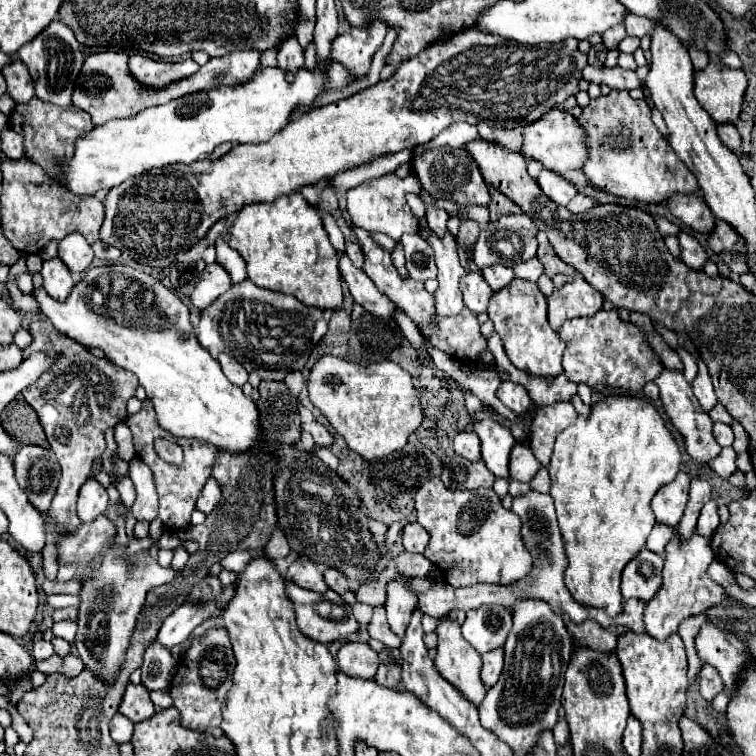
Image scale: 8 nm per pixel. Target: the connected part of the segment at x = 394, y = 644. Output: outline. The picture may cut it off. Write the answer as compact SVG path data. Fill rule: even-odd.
M384 606L374 608L374 616L372 622L368 624L368 634L380 642L384 642L388 648L400 648L400 638L390 630L386 616L384 616Z

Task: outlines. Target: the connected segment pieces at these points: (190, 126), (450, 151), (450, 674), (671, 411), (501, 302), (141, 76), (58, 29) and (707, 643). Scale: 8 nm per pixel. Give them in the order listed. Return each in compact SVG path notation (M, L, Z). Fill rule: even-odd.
M328 58L324 62L318 60L312 70L310 68L296 70L294 82L288 82L286 74L288 72L278 66L262 66L260 64L256 68L254 76L242 84L200 90L200 92L170 100L162 106L146 108L146 110L138 112L136 116L114 118L102 126L94 126L92 132L78 138L74 158L62 162L62 174L64 174L66 188L78 196L94 196L98 190L114 188L114 186L122 184L124 180L138 176L150 168L160 168L160 166L168 166L168 164L176 164L176 162L194 164L202 158L208 158L214 152L214 148L224 142L232 142L232 144L266 142L290 122L290 118L294 116L294 112L298 108L310 108L322 94L342 92L350 84L354 84L358 78L362 78L362 76L352 76L338 60L332 60L332 58Z
M442 146L436 150L428 150L426 154L412 160L412 168L422 182L422 188L430 190L430 194L434 194L436 198L452 198L460 204L480 204L480 206L490 204L488 184L482 178L476 160L464 148Z
M446 614L444 618L438 618L436 634L438 634L438 646L436 646L438 654L436 654L434 664L436 664L438 672L440 672L450 684L454 684L466 698L470 698L470 702L480 704L482 698L484 698L486 692L488 692L486 684L484 684L482 678L480 678L480 666L482 666L480 654L478 654L470 644L464 642L460 624L458 624L454 618L450 618L448 614Z
M664 368L658 376L658 380L654 380L656 386L660 388L660 400L666 408L666 414L670 416L672 424L680 430L680 434L684 436L684 442L686 442L686 450L688 454L700 462L700 464L708 464L710 458L714 458L716 454L720 454L720 446L716 444L714 436L712 436L712 418L700 408L696 396L692 394L692 386L686 382L684 378L684 370L670 370L670 368Z
M514 278L506 288L494 292L488 308L488 316L494 322L494 330L502 338L510 362L516 368L528 370L540 378L558 376L562 372L562 354L566 348L566 342L550 328L546 310L546 296L540 292L538 284L522 278Z
M140 54L130 56L128 68L130 68L130 74L140 84L152 86L152 88L170 86L172 82L178 82L178 78L188 78L198 72L198 64L192 58L182 60L182 62L174 62L174 64L166 64L166 62L150 60Z
M52 20L50 26L46 30L42 30L34 40L26 42L16 56L28 66L28 72L36 84L36 96L46 100L46 102L54 102L58 106L70 106L72 100L72 90L74 90L74 82L80 74L84 56L80 52L80 44L74 36L74 32L62 24L60 20Z
M706 622L700 626L700 632L694 638L696 652L704 664L714 666L728 690L734 690L738 682L738 674L746 660L750 658L748 648L742 640L734 636L734 632L716 626L714 622Z

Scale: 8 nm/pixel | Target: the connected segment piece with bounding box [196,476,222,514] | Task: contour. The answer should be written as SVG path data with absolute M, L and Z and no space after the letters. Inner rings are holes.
M210 476L210 478L208 478L208 482L204 484L202 492L200 492L200 498L198 498L196 508L198 508L198 510L202 510L204 514L210 514L210 510L214 510L214 506L218 504L220 494L222 494L220 484Z

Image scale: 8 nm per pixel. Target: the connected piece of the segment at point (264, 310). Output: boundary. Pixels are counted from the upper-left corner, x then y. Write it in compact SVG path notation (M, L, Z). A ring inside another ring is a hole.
M248 278L232 284L226 294L216 298L202 310L198 326L198 342L214 354L232 354L248 372L256 372L262 380L284 380L288 372L302 370L312 348L326 334L324 312L314 306L298 302L294 296L260 288ZM272 338L278 346L264 346L264 340Z

